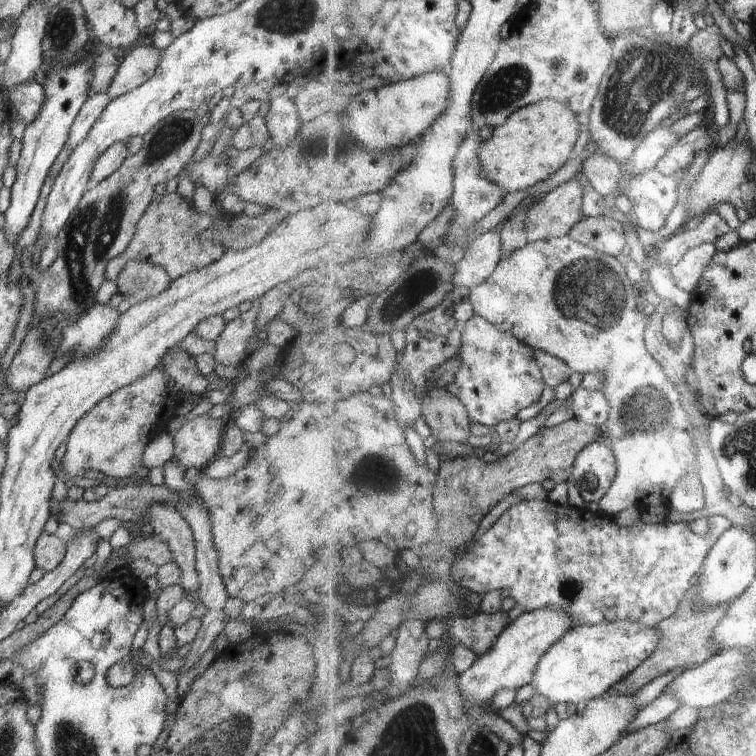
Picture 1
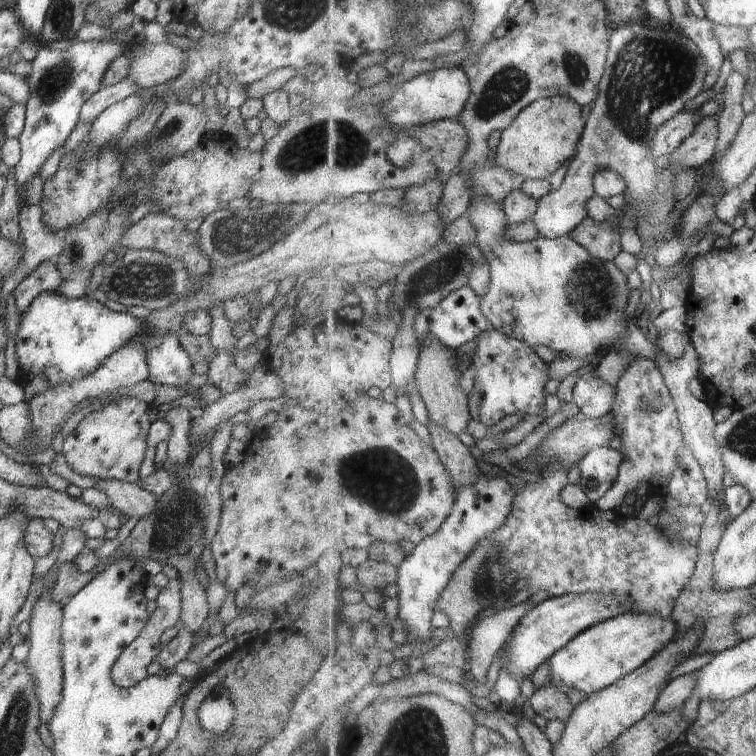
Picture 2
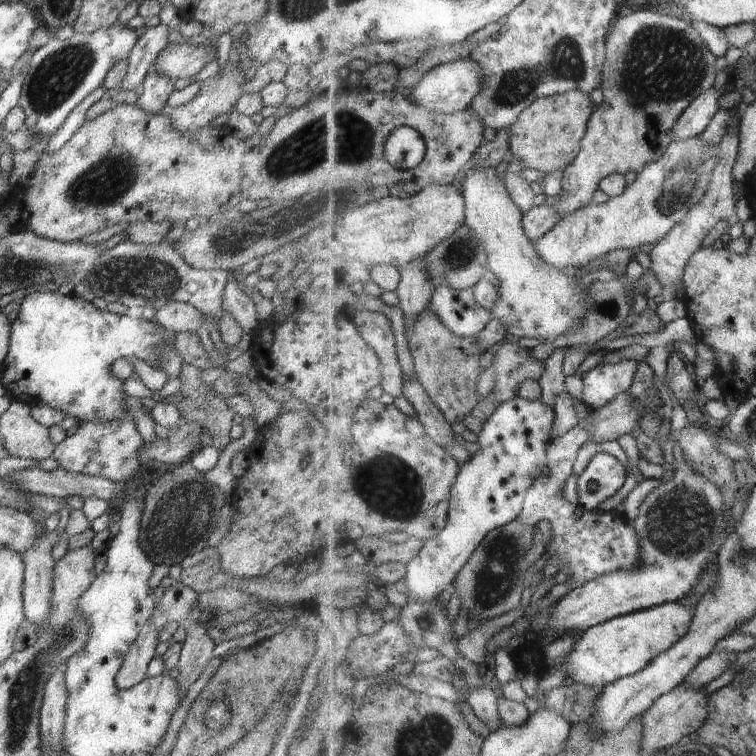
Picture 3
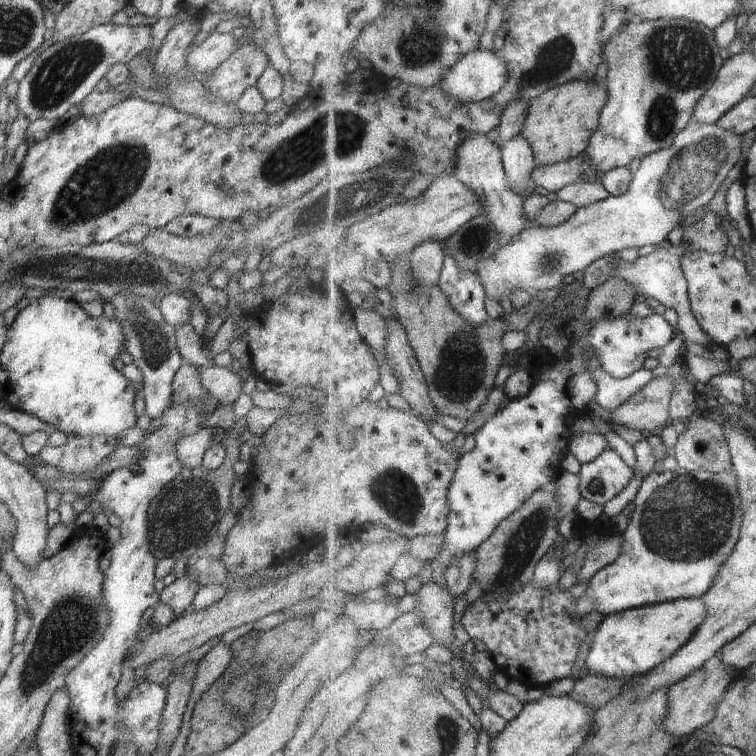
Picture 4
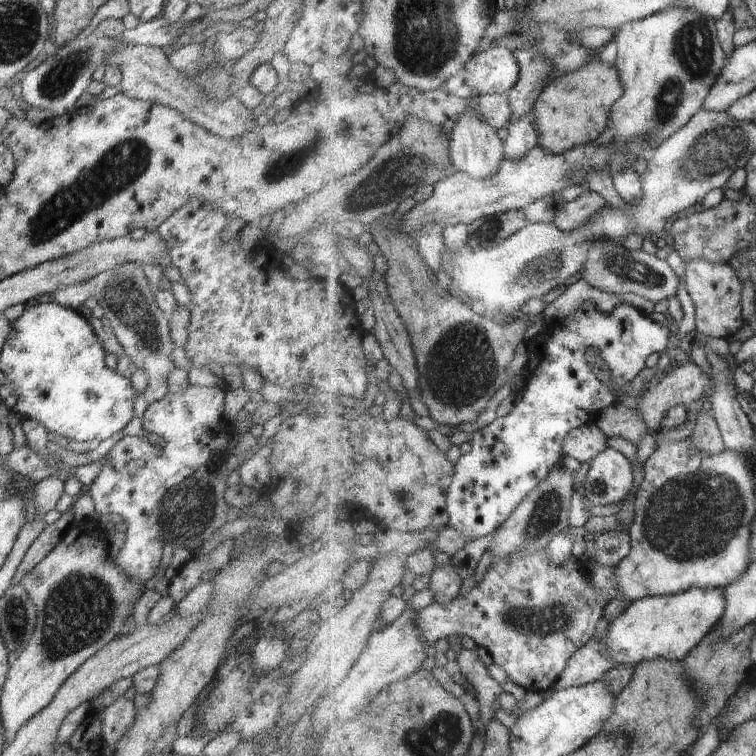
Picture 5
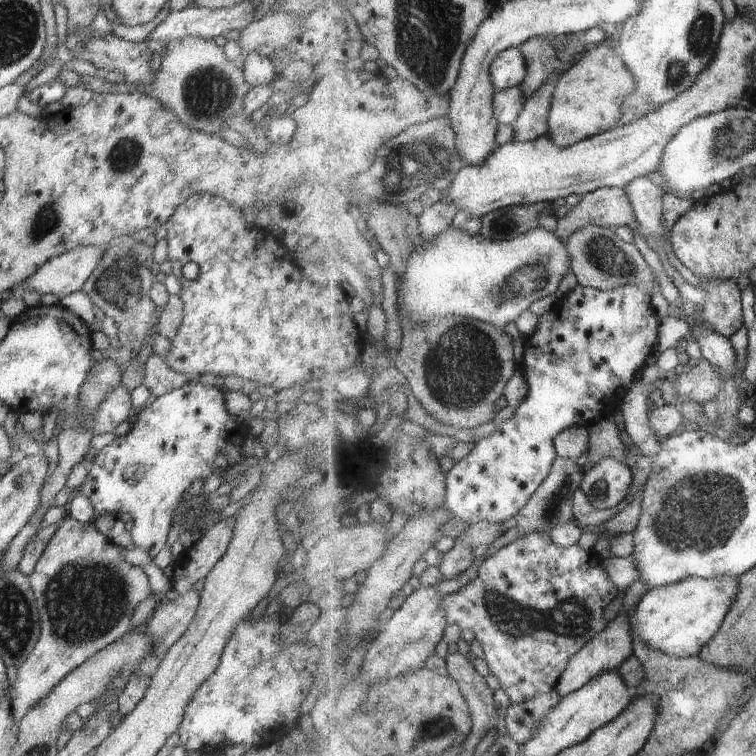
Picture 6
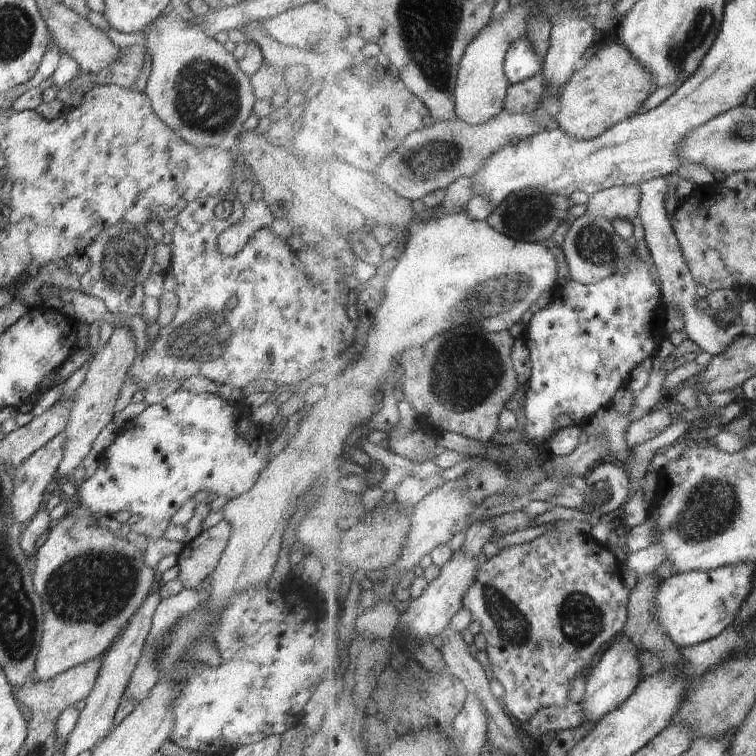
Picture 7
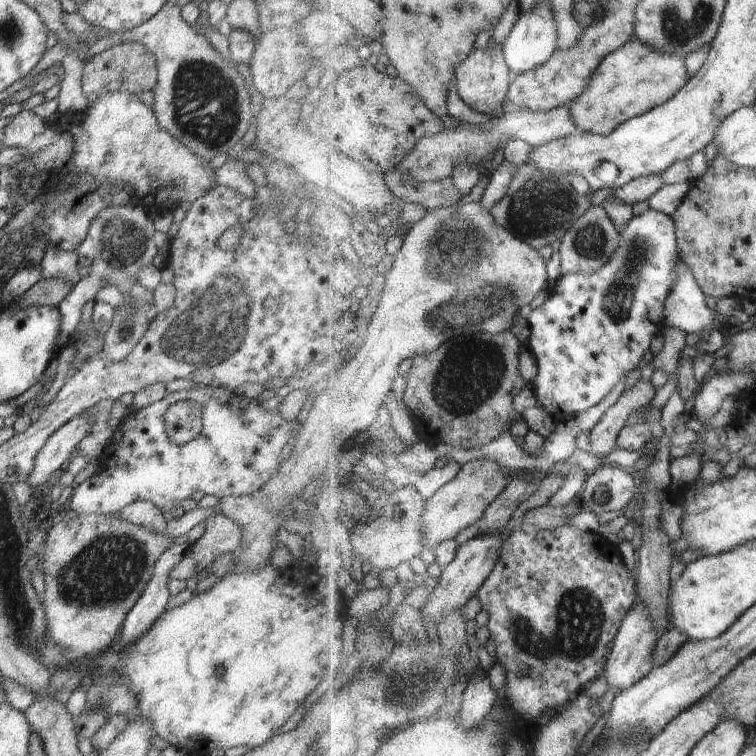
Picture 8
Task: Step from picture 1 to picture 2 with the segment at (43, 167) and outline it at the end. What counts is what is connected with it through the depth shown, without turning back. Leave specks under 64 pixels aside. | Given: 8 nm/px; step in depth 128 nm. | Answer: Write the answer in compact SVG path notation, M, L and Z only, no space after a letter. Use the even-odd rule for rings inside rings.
M83 37L82 40L81 38L72 39L64 44L56 41L54 43L48 43L48 46L39 49L37 56L31 62L31 74L26 78L29 86L29 99L25 104L25 127L22 129L22 134L18 138L21 144L21 157L18 164L14 167L19 194L25 191L25 186L40 171L46 158L56 148L64 144L72 132L77 131L76 126L80 122L79 114L82 105L92 94L102 87L101 82L109 64L115 58L118 58L118 56L127 54L128 50L129 47L126 44L113 37L102 40L92 39L89 41L84 40Z

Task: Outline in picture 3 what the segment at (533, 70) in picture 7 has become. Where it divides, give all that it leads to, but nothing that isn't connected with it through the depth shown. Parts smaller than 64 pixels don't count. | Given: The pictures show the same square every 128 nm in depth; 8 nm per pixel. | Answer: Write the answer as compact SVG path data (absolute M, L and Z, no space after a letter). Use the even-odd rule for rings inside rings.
M472 56L444 63L428 71L414 88L415 99L430 110L454 114L472 108L475 98L484 90L487 74L483 66Z

